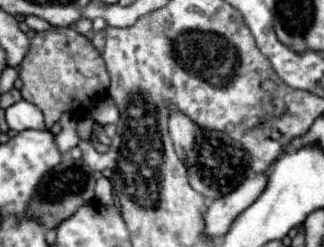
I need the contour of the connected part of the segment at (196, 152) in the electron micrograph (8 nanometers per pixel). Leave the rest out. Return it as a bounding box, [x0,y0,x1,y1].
[165,100,251,198]

